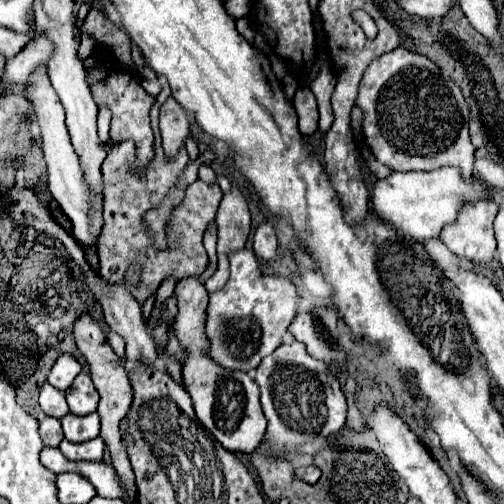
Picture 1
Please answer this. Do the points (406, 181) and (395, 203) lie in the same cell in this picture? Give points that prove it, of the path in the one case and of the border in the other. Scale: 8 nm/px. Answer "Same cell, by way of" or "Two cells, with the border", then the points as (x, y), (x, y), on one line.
Same cell, by way of (402, 192)

